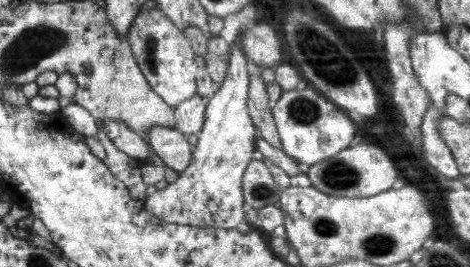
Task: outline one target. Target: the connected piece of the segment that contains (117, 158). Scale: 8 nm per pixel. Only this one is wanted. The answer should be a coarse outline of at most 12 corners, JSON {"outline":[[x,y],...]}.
{"outline":[[103,134],[104,162],[134,201],[145,200],[144,162],[128,156]]}

